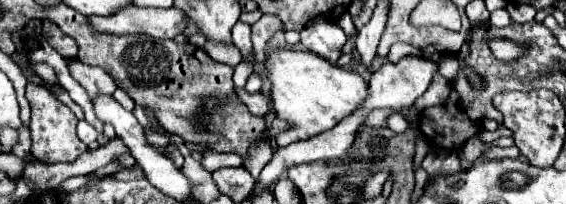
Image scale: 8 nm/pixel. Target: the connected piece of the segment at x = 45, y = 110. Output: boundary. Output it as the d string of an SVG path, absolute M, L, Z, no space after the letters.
M27 85L27 101L31 105L31 153L45 161L45 163L71 163L75 161L81 153L87 151L87 145L77 137L75 129L77 129L77 117L73 115L73 111L63 105L59 99L55 99L45 87L41 85Z

